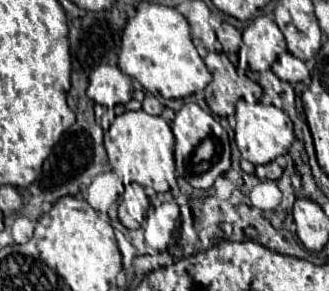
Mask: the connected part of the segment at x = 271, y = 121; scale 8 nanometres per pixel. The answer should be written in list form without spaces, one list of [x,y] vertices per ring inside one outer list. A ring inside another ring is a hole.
[[[239,100],[237,102],[237,126],[235,126],[235,142],[241,152],[241,156],[245,160],[249,160],[251,164],[267,164],[267,162],[273,162],[277,156],[285,154],[295,136],[293,136],[293,124],[289,120],[289,116],[275,108],[273,104],[271,106],[265,106],[261,102],[255,102],[255,104],[247,104],[245,100]]]

